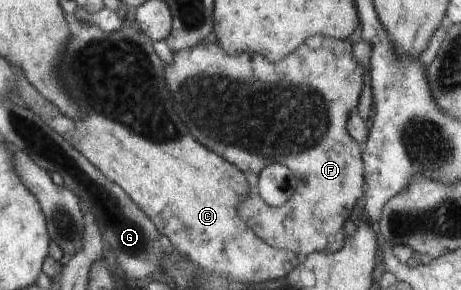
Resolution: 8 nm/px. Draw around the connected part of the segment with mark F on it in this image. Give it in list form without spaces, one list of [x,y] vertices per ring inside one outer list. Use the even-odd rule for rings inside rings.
[[[313,35],[282,61],[272,63],[256,53],[228,55],[211,38],[192,48],[174,51],[171,63],[163,64],[164,81],[172,97],[174,111],[180,116],[180,121],[186,124],[190,135],[206,149],[238,167],[246,177],[250,199],[238,205],[238,215],[242,221],[268,245],[297,254],[301,260],[310,253],[334,253],[342,249],[346,237],[344,223],[356,201],[362,197],[365,184],[362,145],[350,137],[347,129],[348,115],[357,109],[362,87],[365,86],[362,65],[354,59],[350,41]],[[264,163],[286,165],[294,173],[297,182],[294,195],[280,211],[259,197],[256,183]]]

